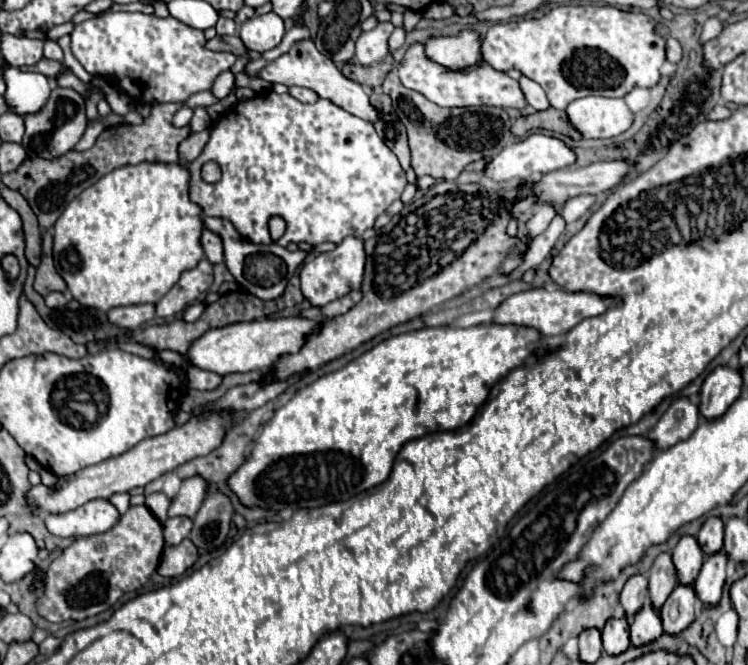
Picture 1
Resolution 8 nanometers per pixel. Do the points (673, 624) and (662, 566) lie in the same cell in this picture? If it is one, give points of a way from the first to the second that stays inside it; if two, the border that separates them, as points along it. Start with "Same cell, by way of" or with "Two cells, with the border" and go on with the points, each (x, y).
Two cells, with the border (660, 610), (663, 606), (663, 603), (665, 603), (667, 597), (669, 597), (669, 595), (673, 592), (673, 589), (675, 589), (678, 583)

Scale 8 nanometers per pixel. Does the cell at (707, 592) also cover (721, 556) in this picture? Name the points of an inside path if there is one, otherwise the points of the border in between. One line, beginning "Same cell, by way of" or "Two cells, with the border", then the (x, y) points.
Same cell, by way of (710, 564)

